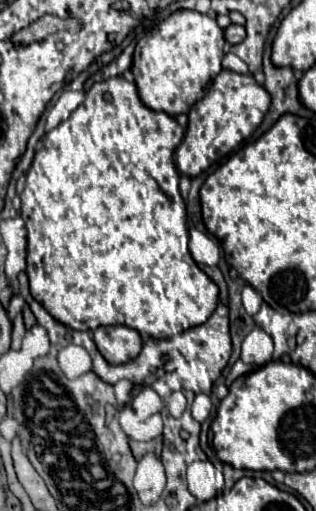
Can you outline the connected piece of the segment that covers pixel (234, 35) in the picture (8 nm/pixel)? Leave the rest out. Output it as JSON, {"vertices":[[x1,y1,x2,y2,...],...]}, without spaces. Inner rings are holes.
{"vertices":[[231,24,231,26,225,28,225,40,227,40,229,46,239,44,243,38,245,38,245,28,243,28,243,26,235,26,235,24]]}

